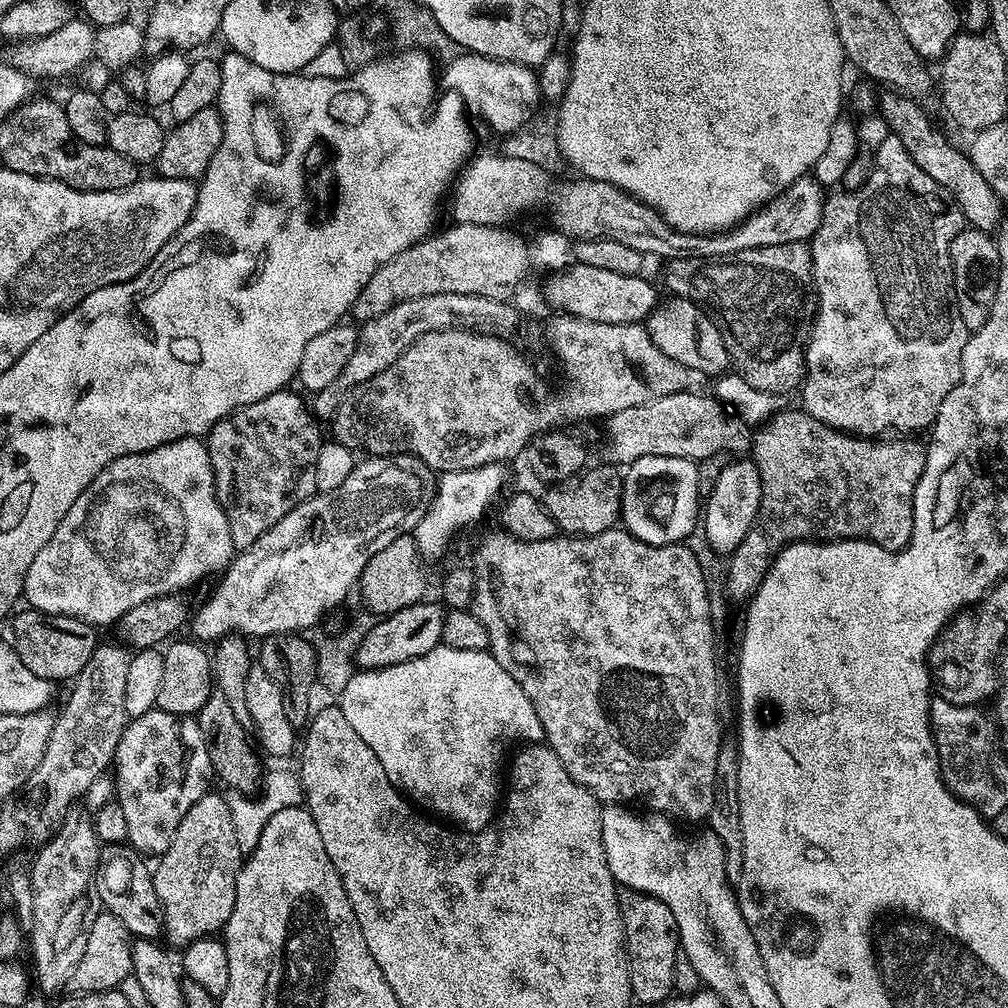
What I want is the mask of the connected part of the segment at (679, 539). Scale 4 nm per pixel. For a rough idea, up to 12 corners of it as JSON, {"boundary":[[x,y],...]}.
{"boundary":[[646,455],[623,475],[621,525],[646,545],[698,526],[699,465]]}

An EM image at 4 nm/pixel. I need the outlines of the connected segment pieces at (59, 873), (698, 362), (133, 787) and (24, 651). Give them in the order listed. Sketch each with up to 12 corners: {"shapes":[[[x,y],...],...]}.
{"shapes":[[[69,809],[37,849],[28,944],[39,988],[67,987],[102,905],[102,845]],[[668,298],[646,327],[666,358],[715,378],[730,361],[714,322]],[[196,718],[129,719],[114,761],[127,843],[159,858],[214,780]],[[15,613],[11,643],[38,678],[71,681],[98,643],[69,616]]]}

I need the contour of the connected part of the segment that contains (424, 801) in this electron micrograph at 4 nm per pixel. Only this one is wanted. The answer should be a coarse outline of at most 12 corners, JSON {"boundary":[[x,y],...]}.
{"boundary":[[491,651],[353,671],[338,706],[409,801],[493,823],[544,740]]}

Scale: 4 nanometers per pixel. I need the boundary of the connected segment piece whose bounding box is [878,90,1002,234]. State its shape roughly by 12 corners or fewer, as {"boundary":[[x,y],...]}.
{"boundary":[[878,96],[887,131],[979,232],[995,233],[1002,201],[932,128],[921,105]]}

